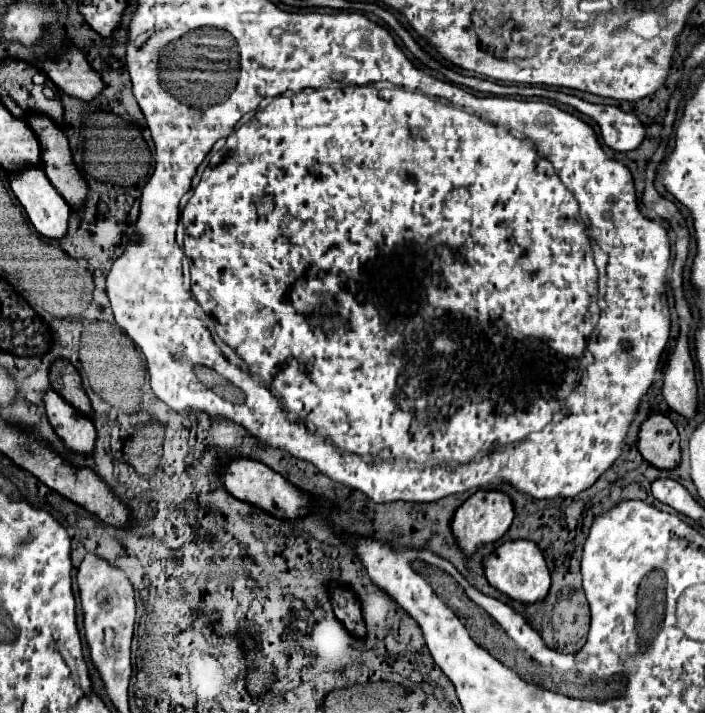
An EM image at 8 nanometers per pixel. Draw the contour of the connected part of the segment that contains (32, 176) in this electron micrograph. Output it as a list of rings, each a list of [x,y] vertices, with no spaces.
[[[26,168],[22,172],[12,174],[10,178],[12,192],[20,200],[20,204],[26,210],[26,216],[30,224],[36,228],[36,232],[48,240],[62,240],[68,234],[68,218],[70,218],[70,208],[64,202],[64,198],[54,190],[50,180],[46,178],[44,170],[40,168]]]

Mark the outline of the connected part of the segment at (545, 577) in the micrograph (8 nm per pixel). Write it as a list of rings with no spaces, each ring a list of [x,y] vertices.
[[[514,540],[498,546],[486,560],[484,560],[484,574],[496,590],[506,594],[512,600],[518,600],[522,604],[536,604],[540,600],[546,600],[550,592],[550,572],[546,566],[546,560],[540,552],[540,548],[530,540]]]

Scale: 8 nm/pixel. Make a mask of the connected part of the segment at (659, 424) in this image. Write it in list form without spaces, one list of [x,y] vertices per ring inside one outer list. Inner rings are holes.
[[[654,414],[644,422],[640,430],[638,450],[644,460],[648,460],[658,470],[666,472],[674,470],[682,460],[678,430],[662,414]]]

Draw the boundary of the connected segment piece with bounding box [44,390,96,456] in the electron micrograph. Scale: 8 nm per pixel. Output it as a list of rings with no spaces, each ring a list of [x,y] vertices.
[[[48,390],[44,394],[44,402],[46,402],[48,420],[54,432],[64,442],[64,446],[74,454],[92,456],[96,444],[96,428],[92,420],[74,410],[54,390]]]

